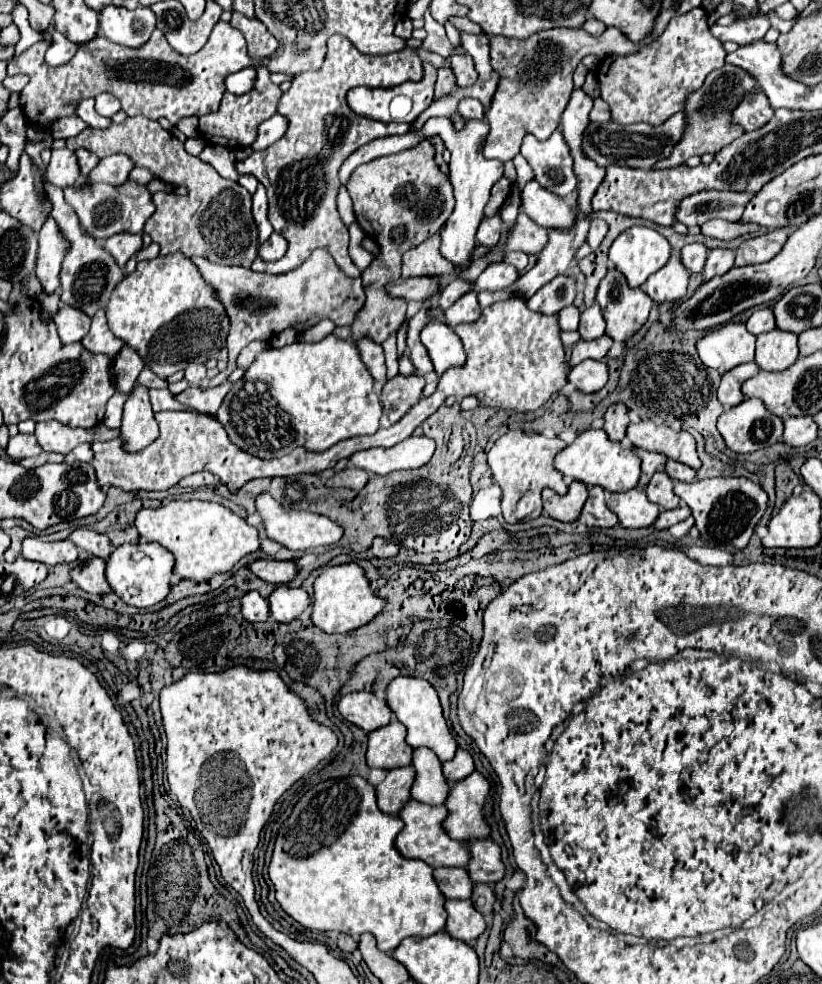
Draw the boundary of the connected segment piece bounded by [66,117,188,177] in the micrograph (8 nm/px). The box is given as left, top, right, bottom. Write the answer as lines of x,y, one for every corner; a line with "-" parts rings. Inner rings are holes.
130,117
120,125
110,125
106,129
86,129
80,135
66,139
66,147
76,151
76,149
88,149
96,153
100,159
110,157
114,153
126,153
130,155
138,167
150,169
158,177
158,155
188,155
184,151
184,145
166,129
160,127
158,121
152,121
148,117

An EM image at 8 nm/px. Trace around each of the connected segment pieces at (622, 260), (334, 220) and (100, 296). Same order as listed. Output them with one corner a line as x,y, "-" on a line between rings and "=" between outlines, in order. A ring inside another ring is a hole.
630,227
610,247
610,267
618,269
632,289
642,287
668,259
670,243
650,227
=
342,35
330,37
328,55
320,71
306,71
292,79
290,89
284,91
278,101
278,113
288,119
288,131
284,137
264,151
256,151
244,161
236,161
236,171
240,175
254,175
266,187
270,203
268,219
274,231
282,233
288,241
288,253
280,261
262,261
262,265
252,265
252,271
282,275
300,267
314,249
324,247
348,277
360,277
358,267
348,255
348,227
336,211
336,195
340,189
338,169
362,145
380,137
404,135
410,125
380,123
360,117
348,107
346,93
354,87
388,89
420,79
422,61
412,47
388,55
362,55
-
306,159
314,159
316,163
300,163
=
46,183
44,189
50,195
50,201
54,205
52,217
58,223
58,229
60,229
62,237
70,243
70,249
68,249
64,261
62,261
62,271
60,271
62,301
66,305
70,305
70,307
76,307
76,309
84,311
88,317
94,317
94,313
98,309
104,309
106,307
106,303
110,299
110,293
124,279
124,271
118,267
118,263
114,261
114,257
110,257
110,253
106,253
106,249
94,237
90,237
82,229
82,225
78,221
78,215
64,201
62,189
58,189
56,185
50,185
50,183

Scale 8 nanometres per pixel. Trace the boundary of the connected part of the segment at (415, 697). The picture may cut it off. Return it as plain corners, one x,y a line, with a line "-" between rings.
396,677
386,687
386,705
398,717
400,723
406,725
408,735
406,741
410,747
428,747
432,749
442,761
450,761
456,753
456,741
450,735
446,719
442,715
442,707
438,701
438,693
428,681
418,681
420,677

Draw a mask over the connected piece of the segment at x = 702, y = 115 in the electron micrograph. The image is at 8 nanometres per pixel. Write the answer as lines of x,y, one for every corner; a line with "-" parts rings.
724,65
724,69
716,69
712,71
702,89
698,89
696,93
692,93
686,101
686,131
684,137
680,139
680,143
674,147
674,153
670,155
670,159
658,161
654,165
654,169
670,169
670,167
678,167
682,165
686,159
690,159
692,155
702,157
704,153
718,153
724,145
732,143
736,137
740,137
744,131
738,125
730,125
732,119
732,109
746,97
746,93
750,93
752,89
756,89
756,79
750,77
746,71
734,67
734,65

